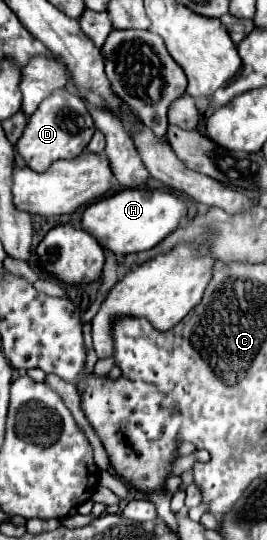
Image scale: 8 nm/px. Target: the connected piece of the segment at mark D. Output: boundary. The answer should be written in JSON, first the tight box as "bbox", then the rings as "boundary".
{"bbox":[16,88,96,172],"boundary":[[[62,88],[62,90],[54,92],[52,96],[48,96],[38,106],[38,110],[28,118],[28,124],[24,128],[22,138],[18,140],[16,150],[32,170],[44,172],[58,158],[78,156],[86,148],[86,144],[90,142],[94,132],[96,132],[96,128],[86,110],[84,100],[80,96],[68,92],[66,88]]]}

